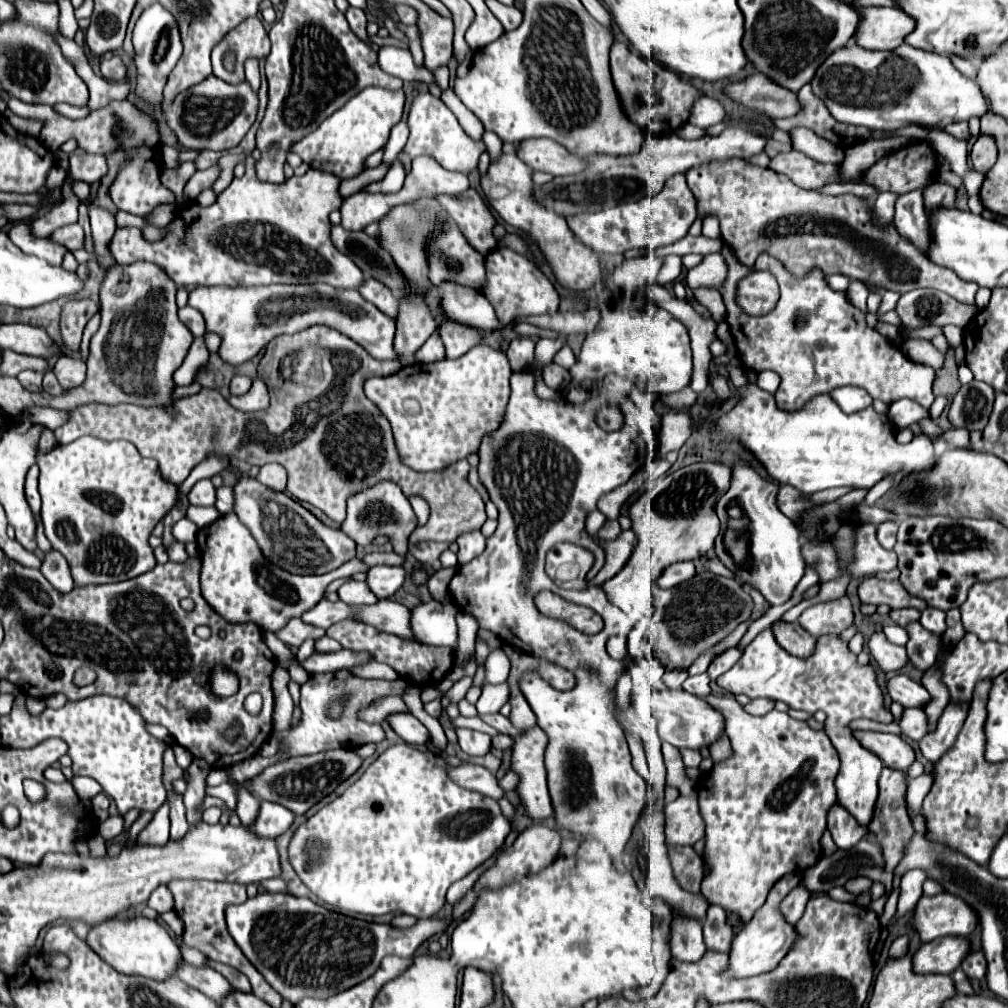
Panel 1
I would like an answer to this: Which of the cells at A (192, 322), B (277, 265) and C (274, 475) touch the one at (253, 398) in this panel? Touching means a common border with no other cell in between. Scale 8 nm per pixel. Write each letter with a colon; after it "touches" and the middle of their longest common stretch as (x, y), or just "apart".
A: apart
B: apart
C: apart

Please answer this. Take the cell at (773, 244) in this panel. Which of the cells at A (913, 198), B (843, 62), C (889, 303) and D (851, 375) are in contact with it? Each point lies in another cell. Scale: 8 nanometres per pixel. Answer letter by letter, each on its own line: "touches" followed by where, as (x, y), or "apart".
A: touches (908, 240)
B: apart
C: touches (892, 290)
D: touches (784, 266)

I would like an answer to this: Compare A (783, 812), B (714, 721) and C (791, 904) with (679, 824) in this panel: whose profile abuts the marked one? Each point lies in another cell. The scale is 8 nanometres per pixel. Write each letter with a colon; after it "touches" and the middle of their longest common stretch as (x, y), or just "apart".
A: touches (699, 811)
B: touches (672, 745)
C: apart

